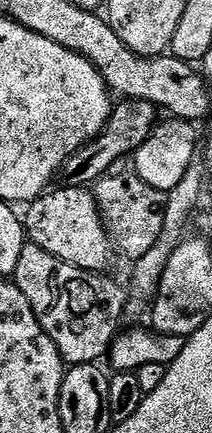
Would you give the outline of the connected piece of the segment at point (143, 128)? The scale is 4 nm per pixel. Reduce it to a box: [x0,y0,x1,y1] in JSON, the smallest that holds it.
[61,99,161,187]

